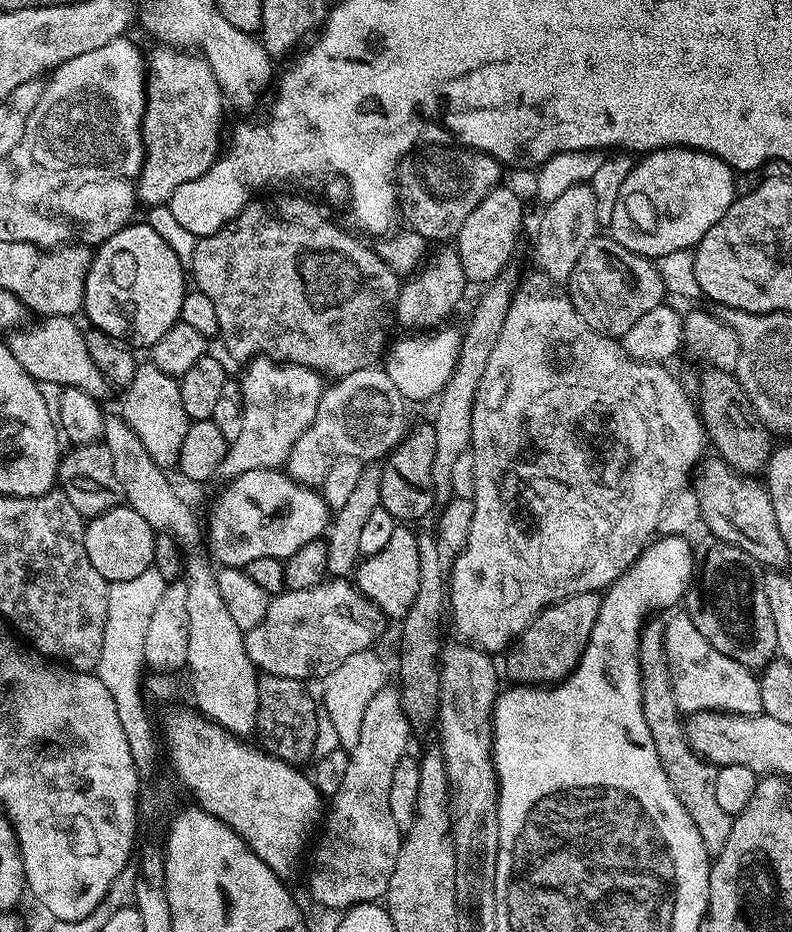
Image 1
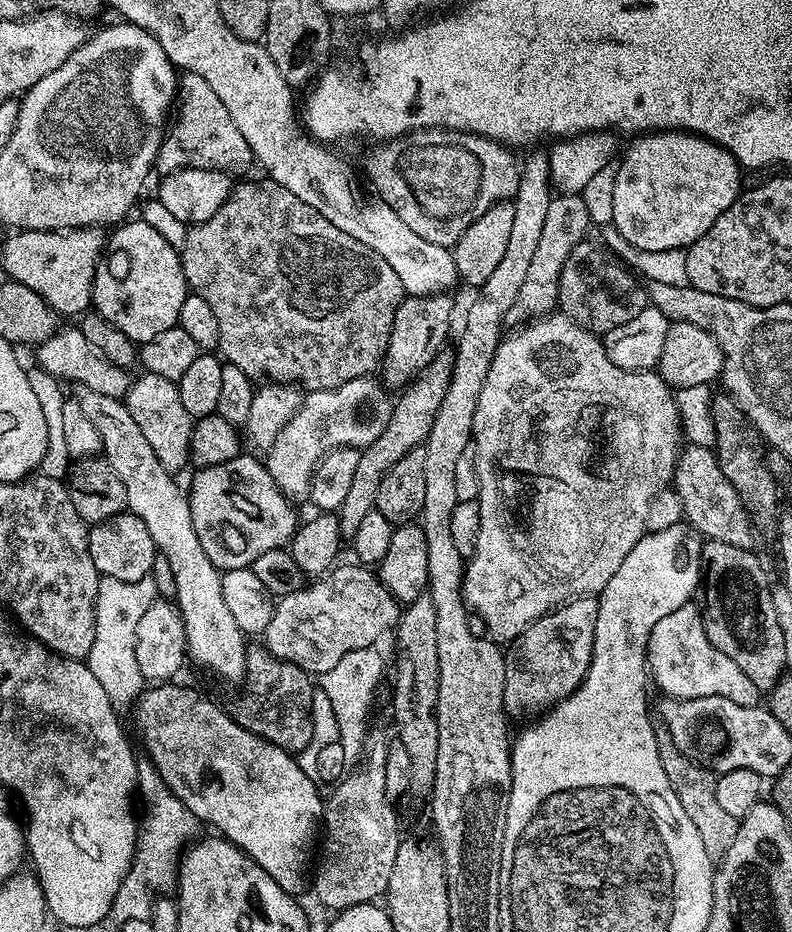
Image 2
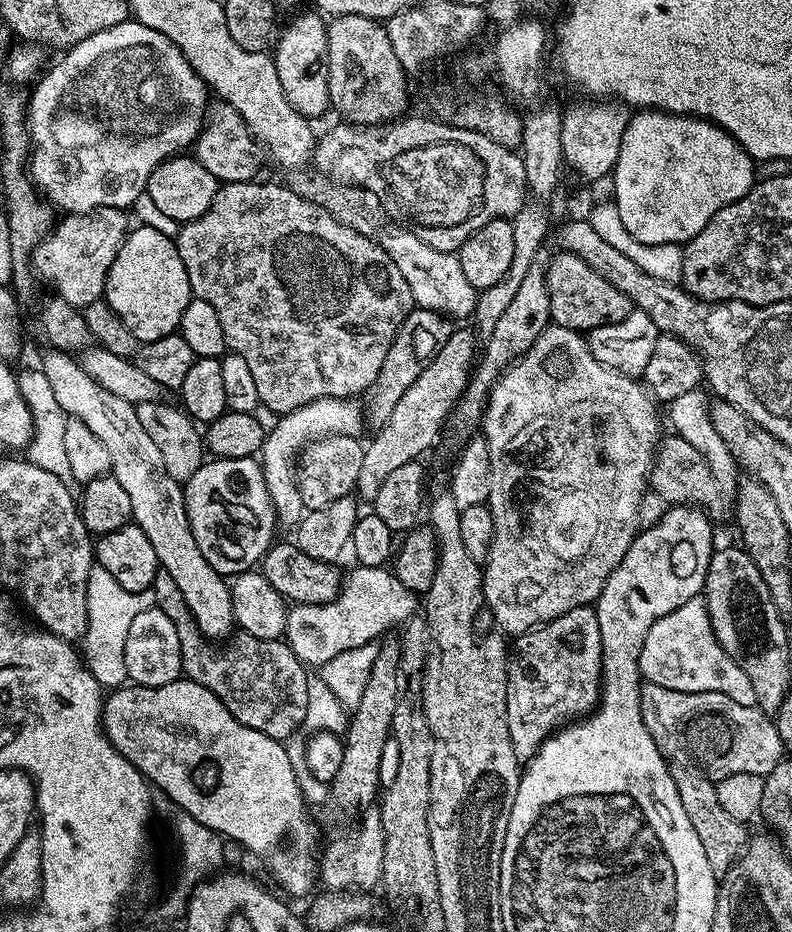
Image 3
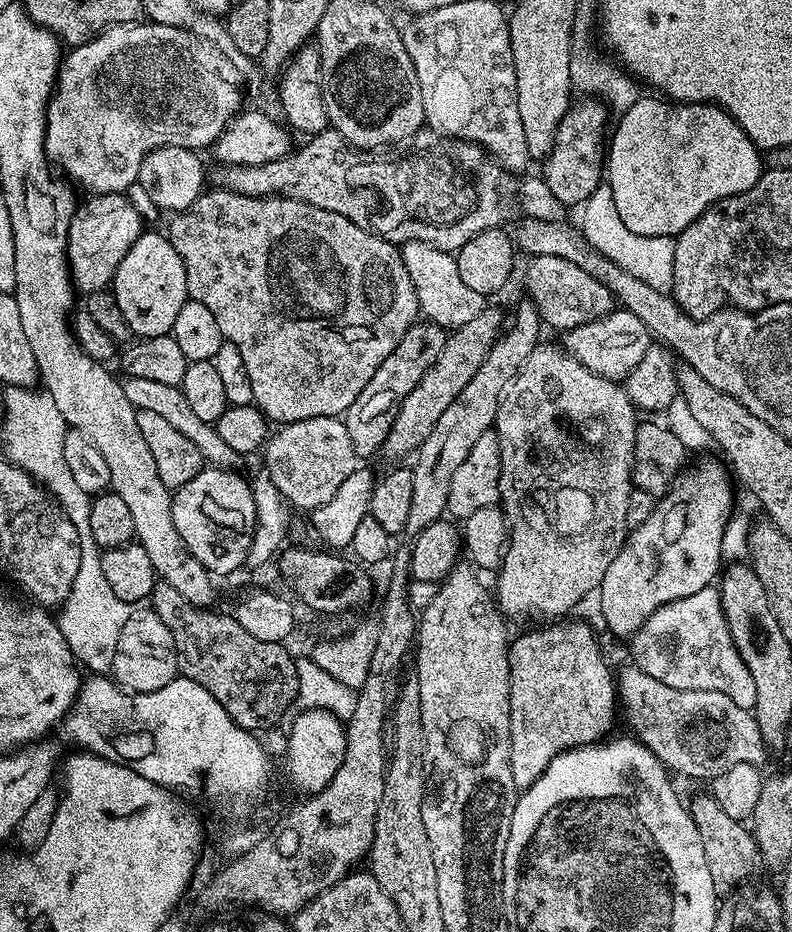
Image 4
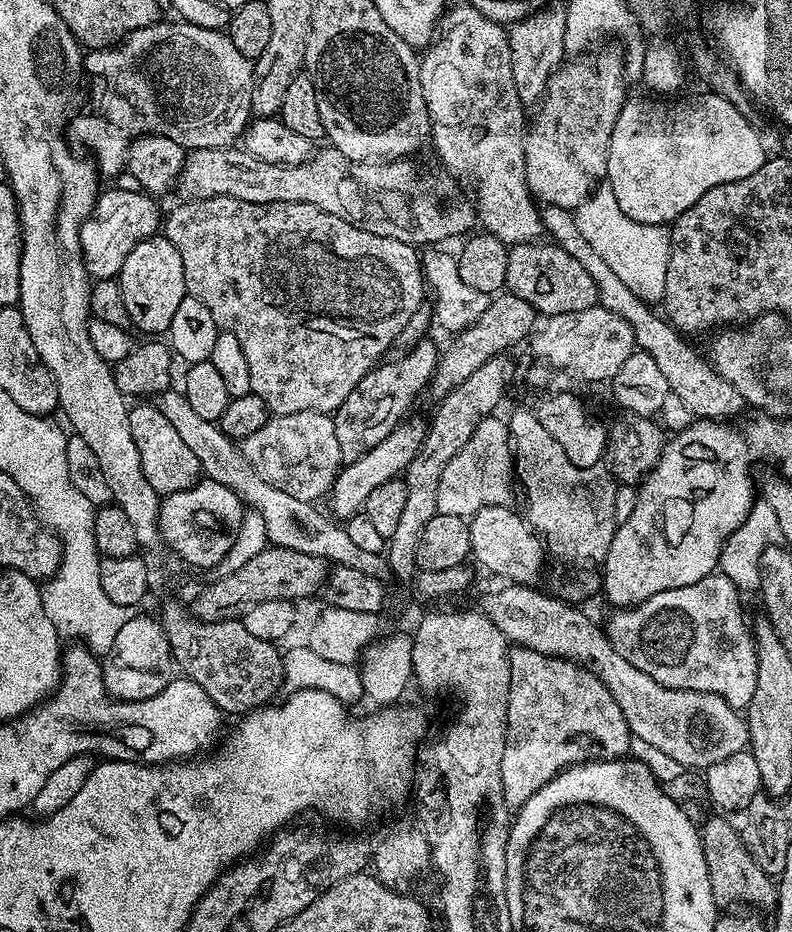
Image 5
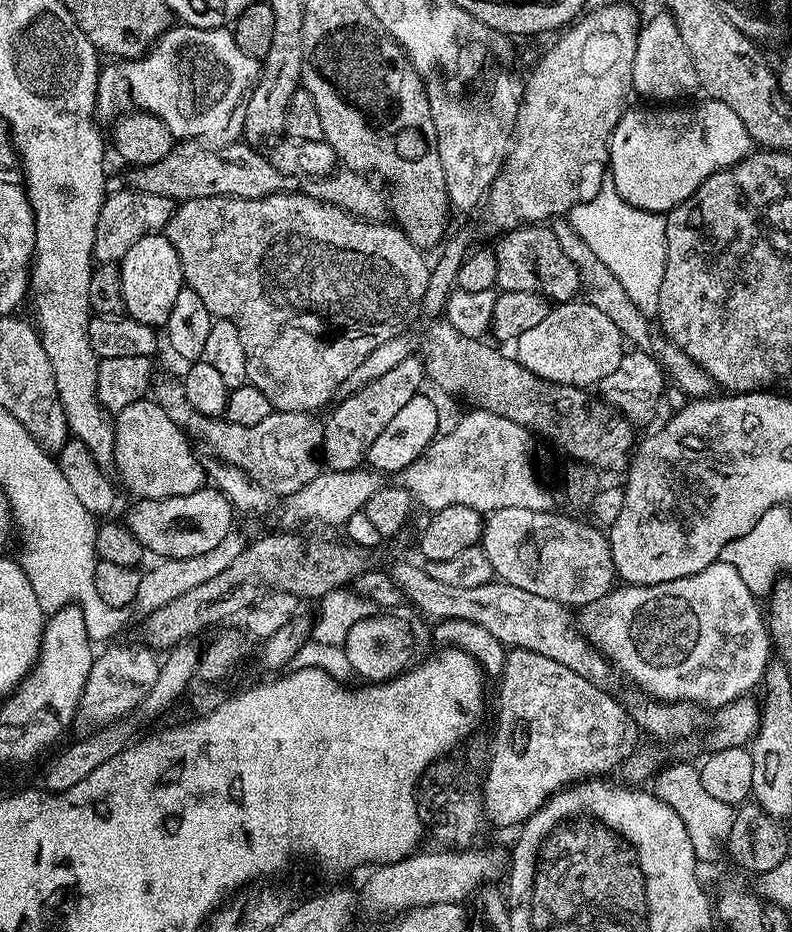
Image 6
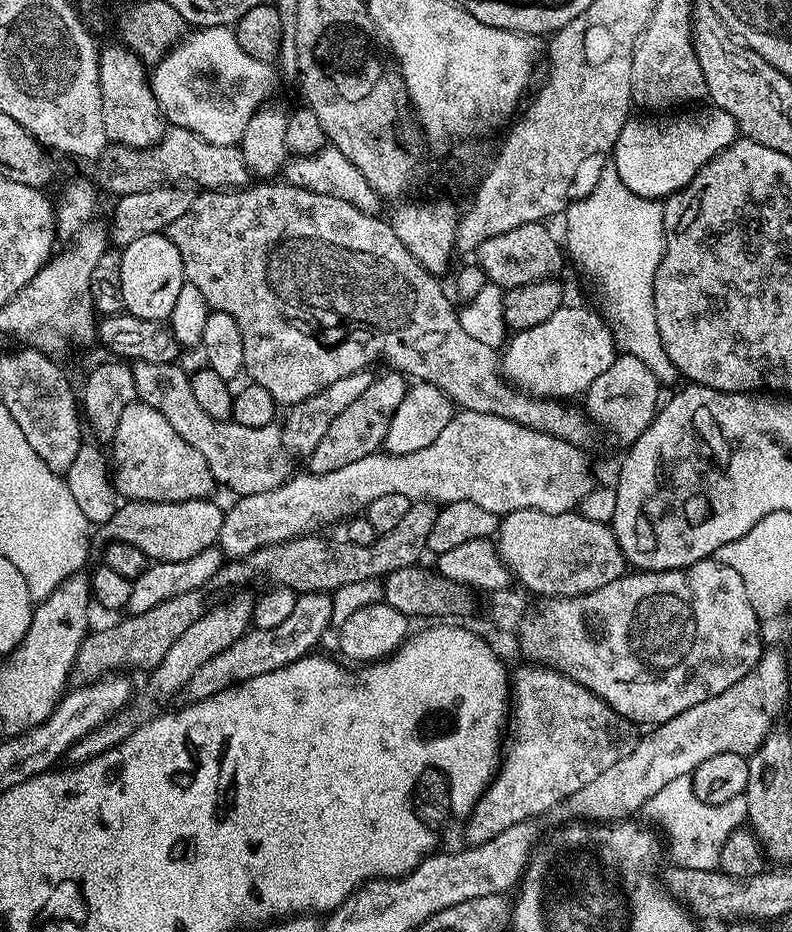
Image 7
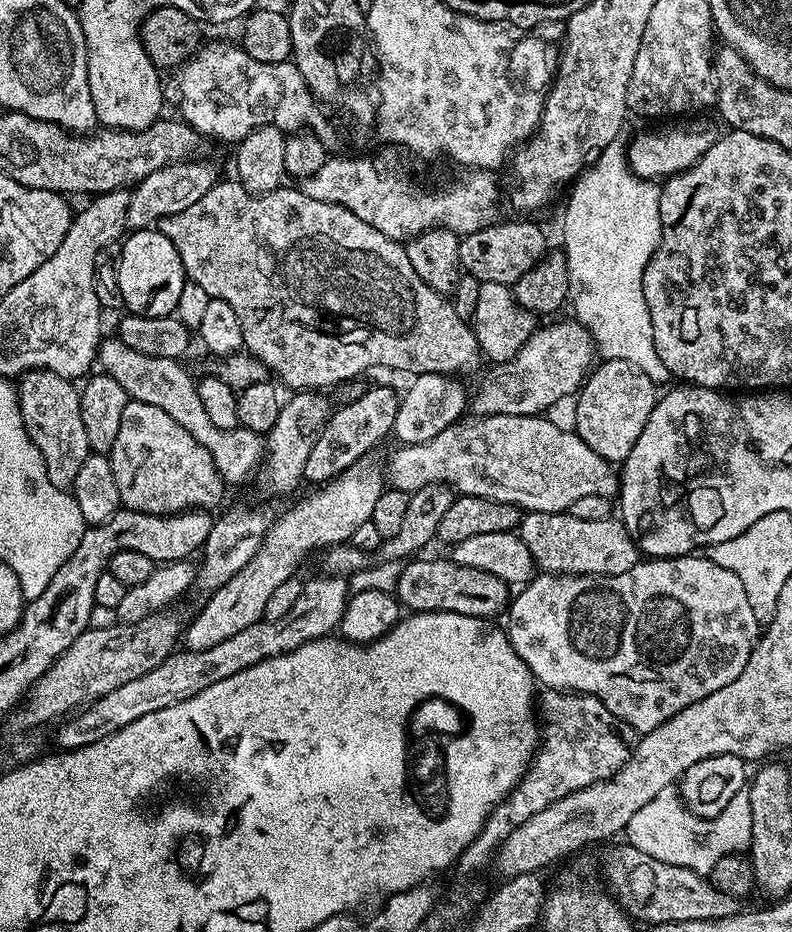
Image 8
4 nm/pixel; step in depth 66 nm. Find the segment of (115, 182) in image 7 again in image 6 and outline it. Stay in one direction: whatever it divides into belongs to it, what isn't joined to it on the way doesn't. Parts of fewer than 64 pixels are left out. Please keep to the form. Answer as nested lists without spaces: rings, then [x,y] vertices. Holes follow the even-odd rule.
[[[195,140],[177,143],[162,158],[153,164],[131,169],[128,180],[138,192],[165,196],[173,202],[211,196],[237,196],[238,198],[266,198],[275,192],[285,191],[286,177],[268,161],[267,155],[247,142],[224,144],[213,148]]]

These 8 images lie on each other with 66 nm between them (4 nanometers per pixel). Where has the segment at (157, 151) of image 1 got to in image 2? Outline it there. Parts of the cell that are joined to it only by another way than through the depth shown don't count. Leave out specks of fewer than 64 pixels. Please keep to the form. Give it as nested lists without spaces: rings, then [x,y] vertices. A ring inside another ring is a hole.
[[[184,72],[178,80],[174,119],[163,133],[156,155],[155,171],[160,171],[161,177],[169,176],[172,172],[180,172],[184,168],[235,174],[246,171],[248,167],[253,167],[253,164],[254,157],[246,138],[242,138],[238,126],[234,126],[226,106],[222,106],[218,94],[210,90],[206,78],[198,78],[198,74],[193,72]]]

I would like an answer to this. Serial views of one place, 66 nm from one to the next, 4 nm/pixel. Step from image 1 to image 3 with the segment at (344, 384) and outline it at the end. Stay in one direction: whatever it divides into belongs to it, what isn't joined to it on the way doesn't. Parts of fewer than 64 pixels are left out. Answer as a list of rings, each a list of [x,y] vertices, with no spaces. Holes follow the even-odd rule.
[[[324,397],[299,407],[298,410],[283,413],[274,428],[270,428],[265,435],[264,444],[260,451],[260,466],[263,480],[266,482],[267,492],[271,502],[277,510],[277,523],[281,529],[295,529],[299,524],[305,506],[302,502],[301,492],[297,486],[298,452],[324,435],[354,436],[361,435],[366,416],[363,405],[355,397],[346,399],[330,399]]]

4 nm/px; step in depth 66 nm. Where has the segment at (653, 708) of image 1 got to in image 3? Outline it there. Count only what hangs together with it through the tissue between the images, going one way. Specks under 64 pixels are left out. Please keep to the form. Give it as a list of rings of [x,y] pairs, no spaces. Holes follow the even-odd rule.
[[[673,763],[671,765],[674,786],[678,786],[678,798],[682,798],[682,810],[690,817],[694,831],[702,842],[702,850],[710,861],[710,870],[723,874],[730,870],[730,866],[744,852],[748,845],[750,832],[747,832],[745,821],[730,818],[730,814],[718,802],[716,781],[705,773],[686,764]]]

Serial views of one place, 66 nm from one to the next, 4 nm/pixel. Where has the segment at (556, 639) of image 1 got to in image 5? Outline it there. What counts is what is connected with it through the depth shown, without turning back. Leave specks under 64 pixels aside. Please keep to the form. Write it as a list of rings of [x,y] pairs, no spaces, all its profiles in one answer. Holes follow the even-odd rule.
[[[517,646],[509,651],[508,661],[510,662],[510,698],[506,710],[506,726],[508,727],[506,730],[506,750],[502,750],[502,790],[509,809],[519,810],[529,798],[538,794],[538,790],[542,790],[542,786],[546,786],[546,782],[550,782],[558,773],[572,767],[573,764],[586,764],[594,760],[619,760],[629,755],[628,747],[634,744],[632,732],[627,726],[626,719],[622,716],[621,707],[618,706],[607,686],[592,673],[591,668],[577,664],[573,660],[547,656],[537,650]]]

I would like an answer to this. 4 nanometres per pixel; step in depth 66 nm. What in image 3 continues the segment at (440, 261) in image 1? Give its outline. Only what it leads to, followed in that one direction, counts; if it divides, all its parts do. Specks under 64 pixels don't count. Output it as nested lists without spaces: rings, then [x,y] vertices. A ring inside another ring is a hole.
[[[413,307],[404,317],[400,329],[396,331],[394,342],[390,342],[386,350],[382,370],[378,370],[378,378],[374,378],[371,388],[366,393],[366,420],[369,425],[373,424],[373,429],[379,430],[386,418],[394,414],[394,406],[398,406],[402,394],[406,394],[406,390],[410,390],[410,386],[417,380],[418,374],[422,374],[422,370],[430,366],[434,354],[438,354],[438,350],[446,346],[446,338],[450,338],[452,331],[453,321],[429,308]]]

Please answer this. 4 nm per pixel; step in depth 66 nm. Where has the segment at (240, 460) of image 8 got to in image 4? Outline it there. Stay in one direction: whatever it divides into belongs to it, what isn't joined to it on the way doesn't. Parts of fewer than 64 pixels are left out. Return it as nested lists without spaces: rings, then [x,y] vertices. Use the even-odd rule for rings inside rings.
[[[334,416],[306,418],[302,422],[277,427],[269,435],[262,448],[263,456],[263,467],[293,509],[305,508],[305,510],[311,510],[330,502],[330,498],[334,498],[334,493],[337,492],[338,486],[342,486],[342,482],[346,482],[346,478],[350,478],[350,474],[355,472],[358,467],[358,457],[354,450],[354,442],[350,442],[350,436],[346,434],[343,419]]]

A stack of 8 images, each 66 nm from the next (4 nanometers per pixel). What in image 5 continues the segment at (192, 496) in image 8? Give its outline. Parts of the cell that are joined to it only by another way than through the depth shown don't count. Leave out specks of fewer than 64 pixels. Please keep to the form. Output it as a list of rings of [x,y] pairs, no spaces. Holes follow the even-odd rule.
[[[151,403],[137,404],[140,404],[137,408],[136,405],[129,407],[128,422],[130,438],[138,448],[138,458],[142,462],[142,474],[146,474],[146,482],[150,482],[150,486],[160,493],[161,497],[194,487],[202,473],[193,451],[182,442],[181,435],[174,430],[169,419],[164,418]]]

